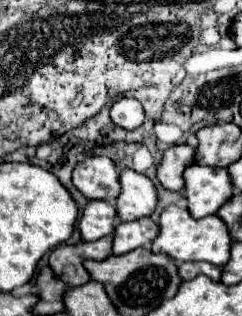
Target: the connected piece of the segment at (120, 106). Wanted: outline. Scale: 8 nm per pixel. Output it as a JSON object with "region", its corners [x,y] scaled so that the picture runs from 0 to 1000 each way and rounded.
{"region":[[[500,307],[459,332],[459,383],[500,408],[566,408],[591,389],[591,339],[566,313]]]}

